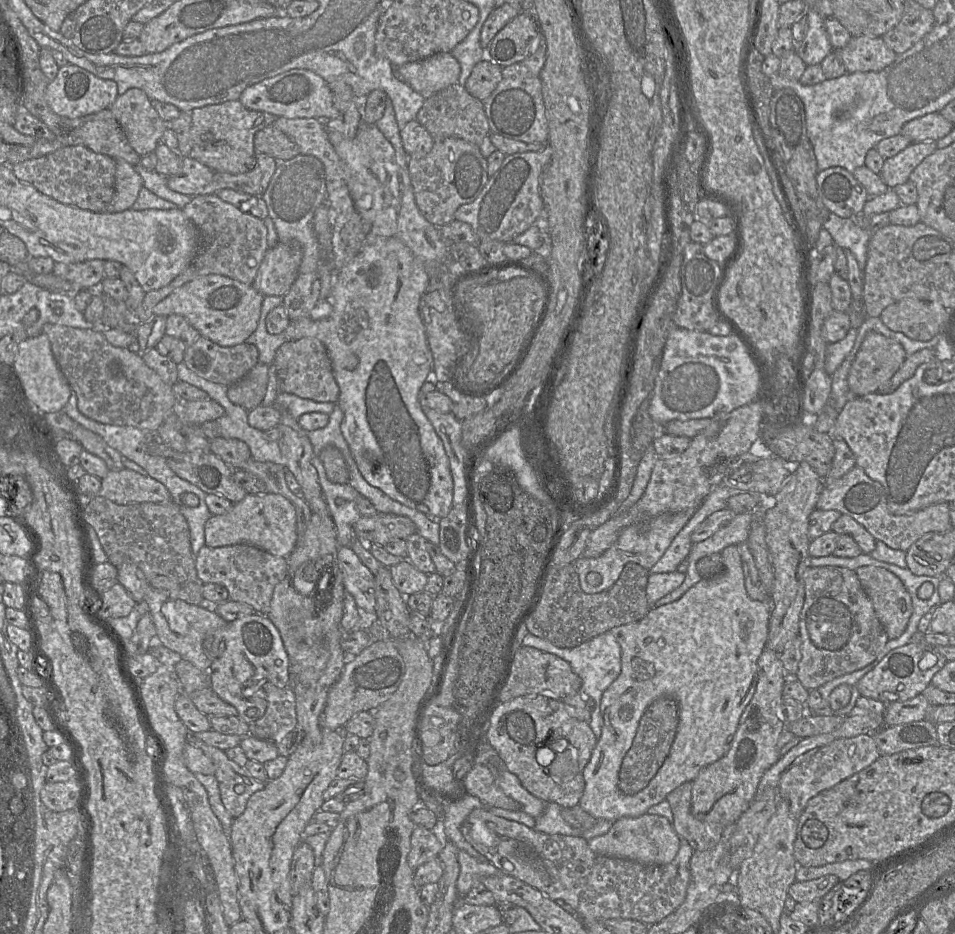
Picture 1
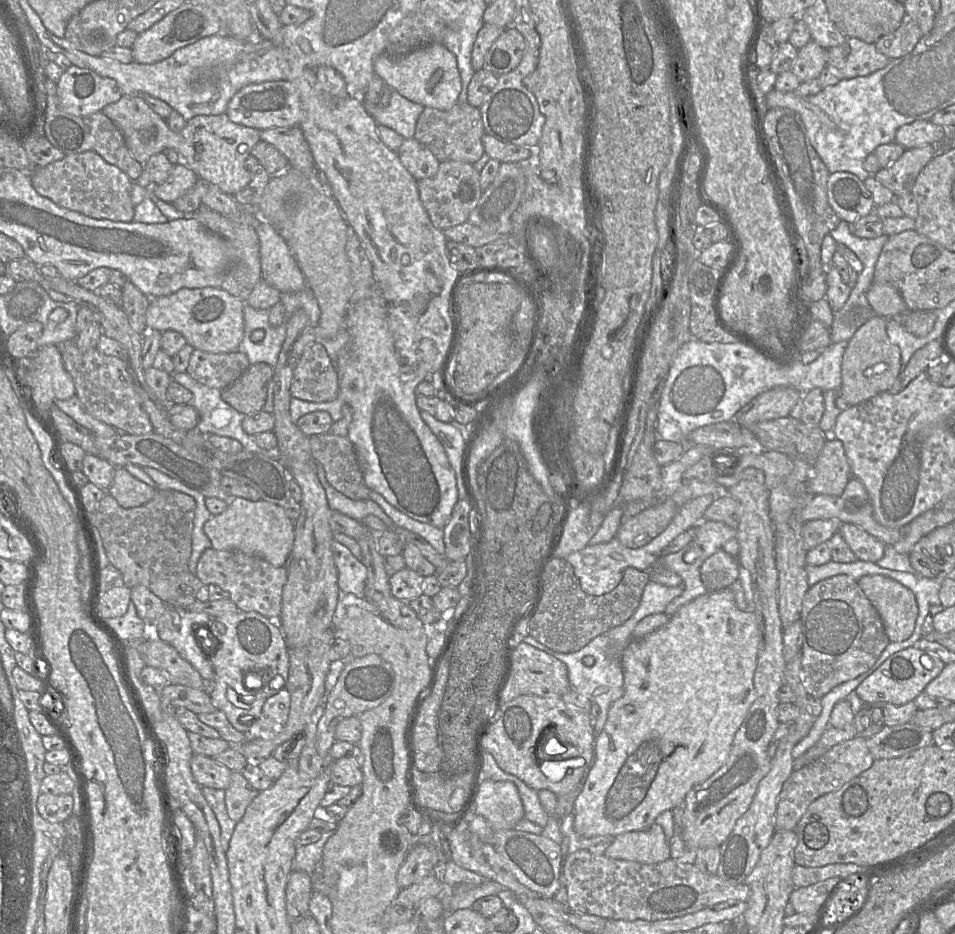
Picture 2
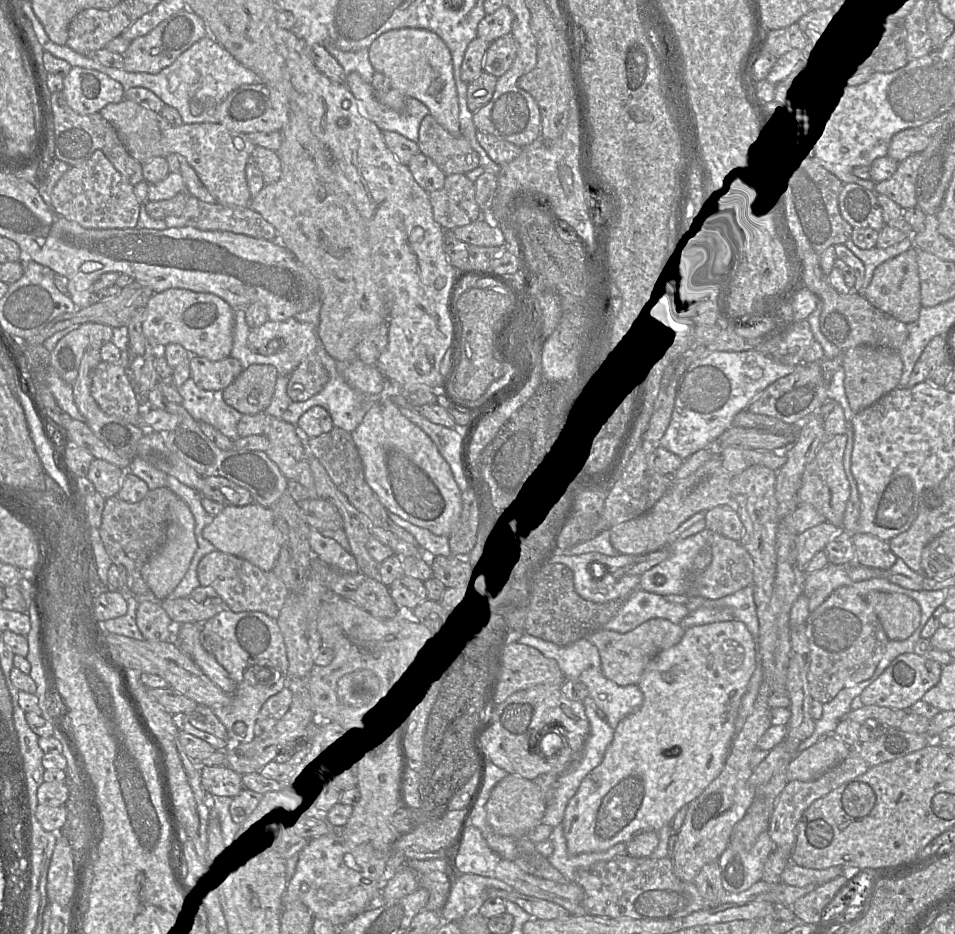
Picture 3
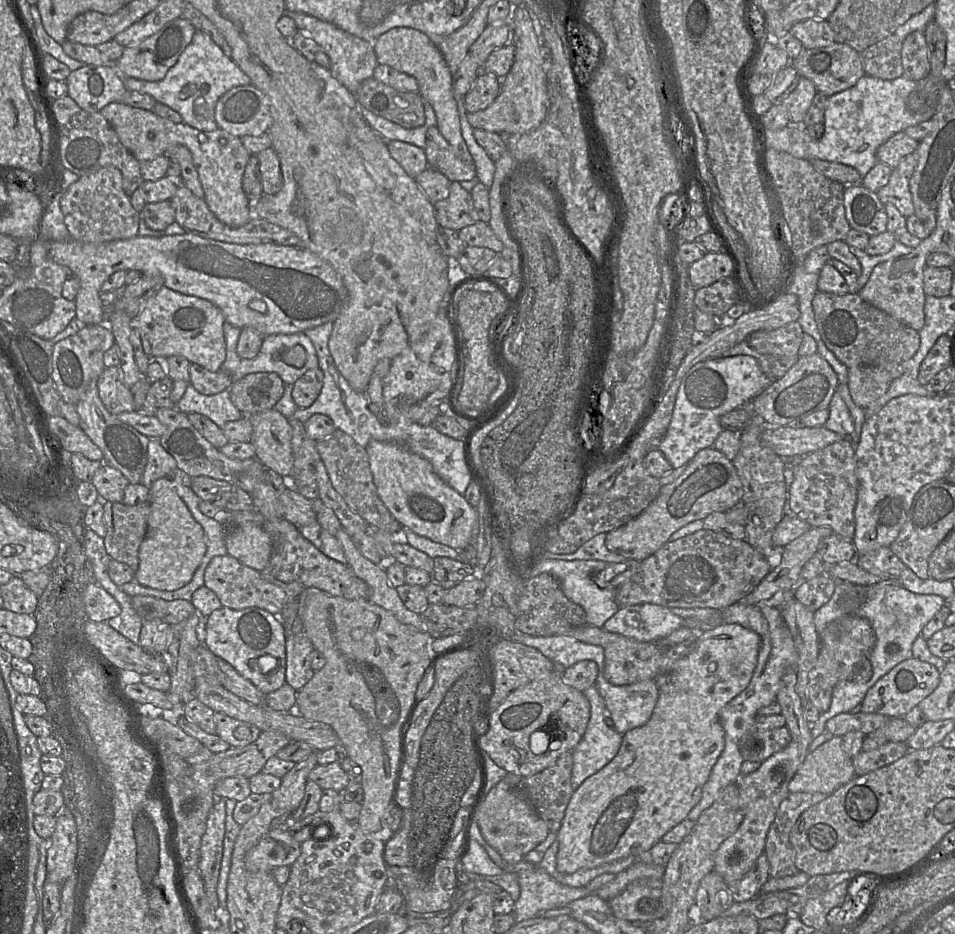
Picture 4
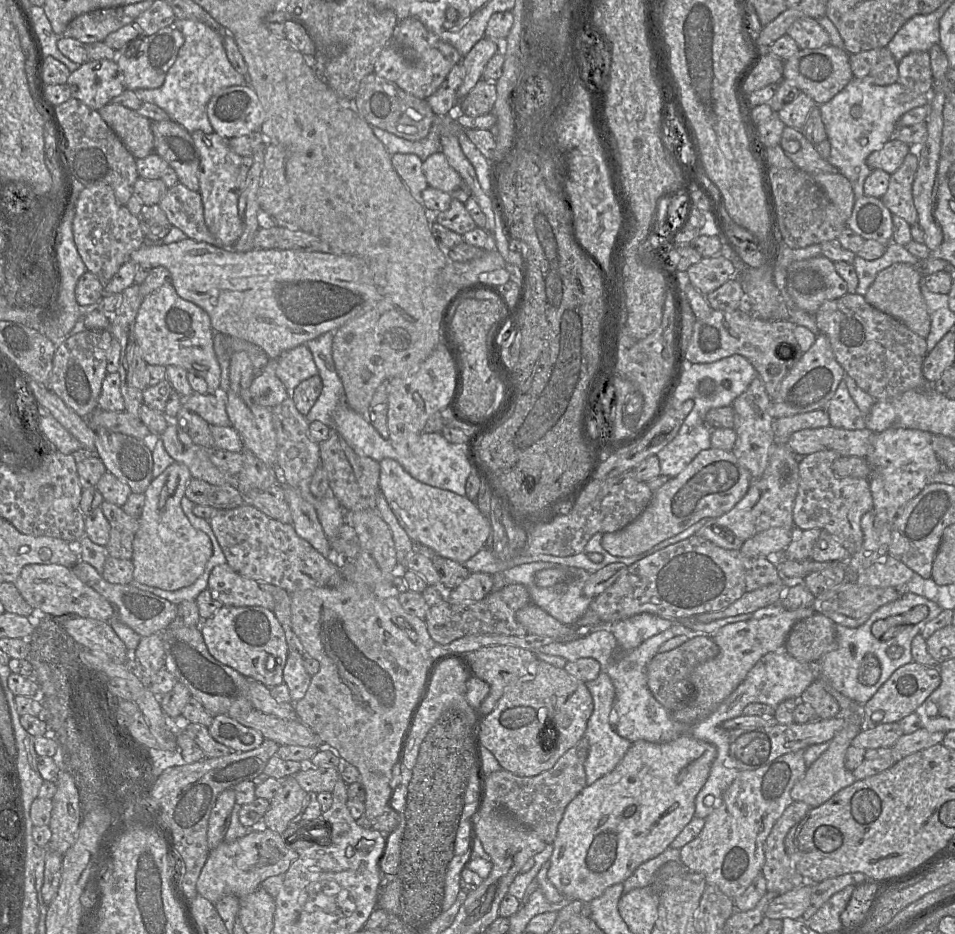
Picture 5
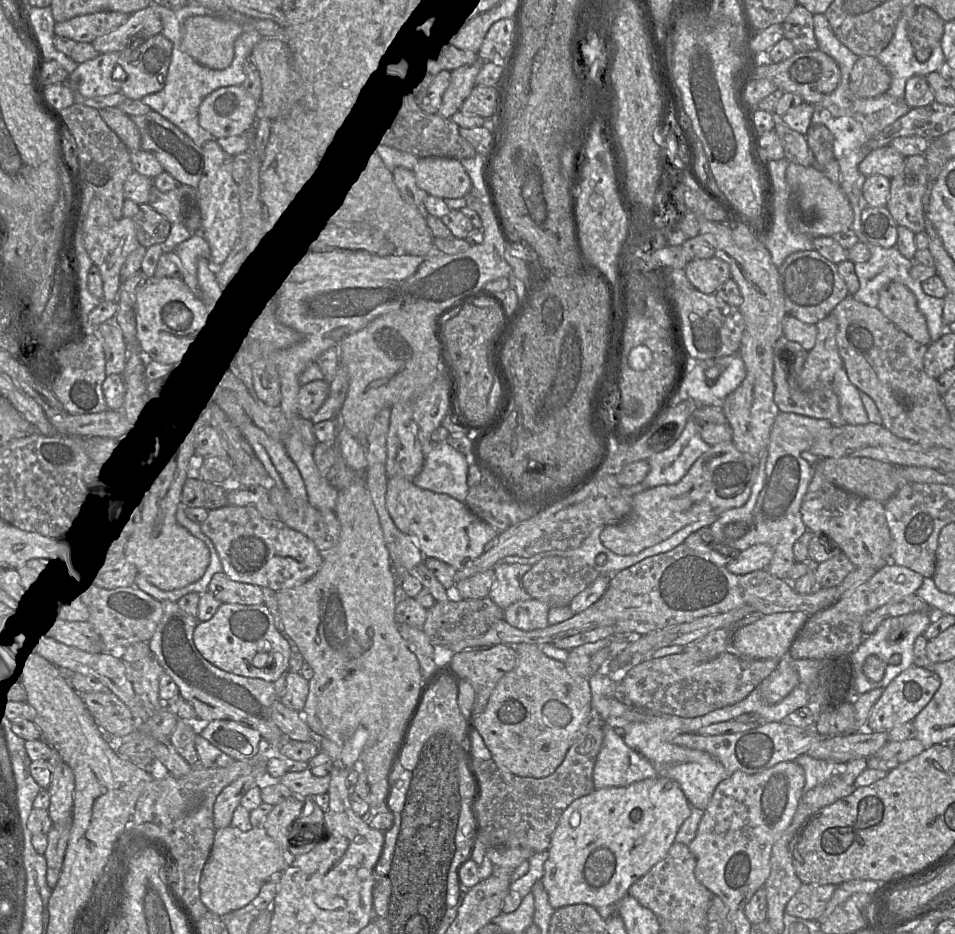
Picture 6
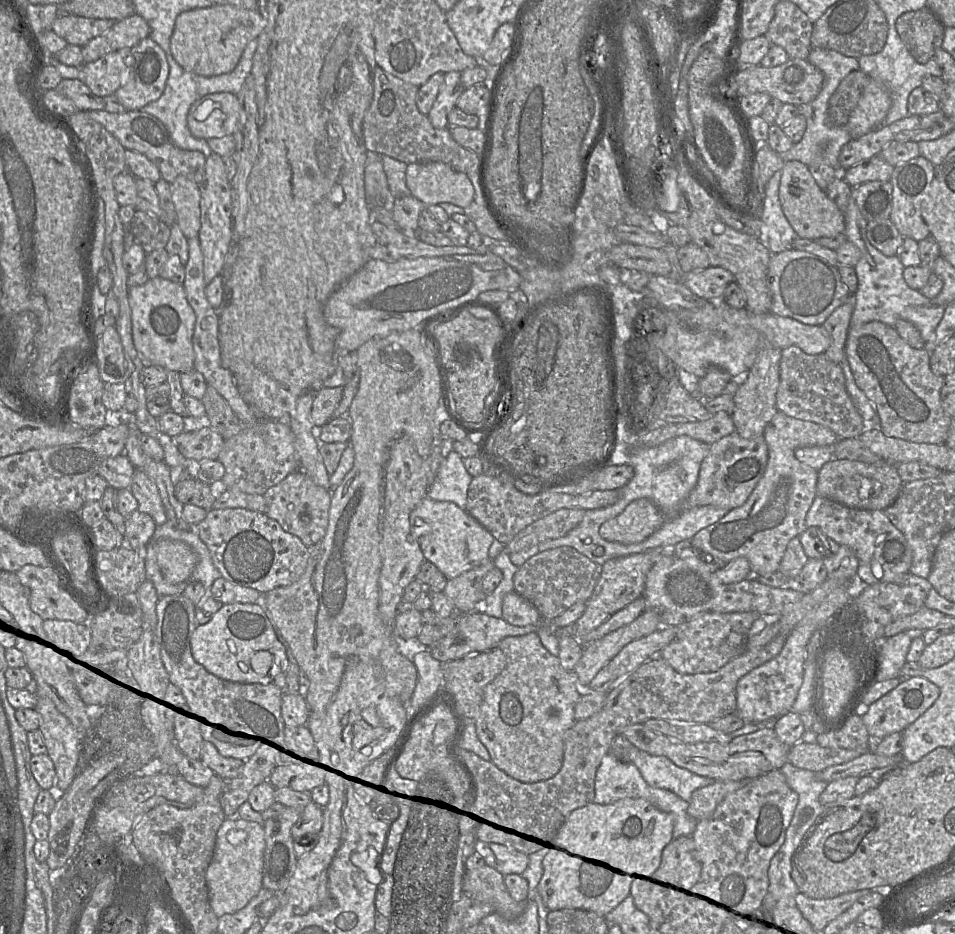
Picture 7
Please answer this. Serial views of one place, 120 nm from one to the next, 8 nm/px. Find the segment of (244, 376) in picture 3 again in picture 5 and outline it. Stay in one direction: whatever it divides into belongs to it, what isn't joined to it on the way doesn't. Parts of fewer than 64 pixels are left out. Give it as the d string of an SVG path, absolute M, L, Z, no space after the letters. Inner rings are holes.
M262 370L256 374L249 387L254 403L272 408L279 405L290 395L275 370Z

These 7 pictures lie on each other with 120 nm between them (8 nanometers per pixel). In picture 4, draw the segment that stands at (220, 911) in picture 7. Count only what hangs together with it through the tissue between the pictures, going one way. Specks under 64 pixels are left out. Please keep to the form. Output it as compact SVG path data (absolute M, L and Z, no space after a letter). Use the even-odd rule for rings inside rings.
M272 829L245 856L246 868L251 872L272 872L281 866L291 866L301 854L301 844L287 829Z

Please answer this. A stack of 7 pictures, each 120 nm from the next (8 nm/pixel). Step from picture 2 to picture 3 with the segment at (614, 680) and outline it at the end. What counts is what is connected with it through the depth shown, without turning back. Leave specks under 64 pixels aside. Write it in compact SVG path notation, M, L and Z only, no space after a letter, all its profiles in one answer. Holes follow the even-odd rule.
M525 633L518 642L539 650L547 658L554 659L567 679L584 683L588 695L593 698L597 707L605 712L606 721L613 729L622 719L636 712L642 706L644 697L638 685L619 686L606 678L602 671L599 651L586 638L581 638L566 646L559 646Z

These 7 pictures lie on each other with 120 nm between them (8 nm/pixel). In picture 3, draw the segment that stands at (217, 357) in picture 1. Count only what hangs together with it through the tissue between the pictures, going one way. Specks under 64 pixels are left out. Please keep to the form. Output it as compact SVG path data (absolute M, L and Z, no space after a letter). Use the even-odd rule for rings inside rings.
M191 355L189 362L190 379L206 391L223 391L243 371L240 362L231 356L219 361L210 361Z

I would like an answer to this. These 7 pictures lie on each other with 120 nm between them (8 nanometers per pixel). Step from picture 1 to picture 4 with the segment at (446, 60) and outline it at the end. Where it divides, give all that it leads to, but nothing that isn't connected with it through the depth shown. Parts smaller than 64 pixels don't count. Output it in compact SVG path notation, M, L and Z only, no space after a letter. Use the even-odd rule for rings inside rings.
M396 27L373 41L377 63L414 77L419 86L419 94L429 104L436 115L437 128L452 147L456 156L468 165L475 165L464 141L460 127L457 102L452 90L452 74L441 53L423 32L408 28Z

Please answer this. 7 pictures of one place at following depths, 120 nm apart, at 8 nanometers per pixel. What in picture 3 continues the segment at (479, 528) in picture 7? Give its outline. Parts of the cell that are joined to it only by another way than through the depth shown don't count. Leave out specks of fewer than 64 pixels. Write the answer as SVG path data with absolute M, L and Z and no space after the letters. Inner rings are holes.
M383 398L373 405L351 436L362 460L365 480L389 512L437 536L448 537L455 530L462 511L462 492L451 468L432 439L401 414L391 398Z

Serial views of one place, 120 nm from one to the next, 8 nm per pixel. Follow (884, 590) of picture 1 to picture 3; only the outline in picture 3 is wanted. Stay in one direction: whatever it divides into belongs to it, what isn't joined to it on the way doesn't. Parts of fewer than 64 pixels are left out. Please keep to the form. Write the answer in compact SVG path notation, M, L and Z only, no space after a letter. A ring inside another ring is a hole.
M870 591L864 598L889 640L904 641L918 628L921 609L911 597L902 593Z

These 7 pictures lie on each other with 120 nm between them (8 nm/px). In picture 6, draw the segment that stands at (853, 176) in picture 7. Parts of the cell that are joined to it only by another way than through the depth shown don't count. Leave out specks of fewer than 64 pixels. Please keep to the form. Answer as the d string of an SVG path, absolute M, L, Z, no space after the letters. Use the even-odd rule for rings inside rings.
M891 145L870 151L859 164L859 171L867 176L895 177L903 168L906 157Z

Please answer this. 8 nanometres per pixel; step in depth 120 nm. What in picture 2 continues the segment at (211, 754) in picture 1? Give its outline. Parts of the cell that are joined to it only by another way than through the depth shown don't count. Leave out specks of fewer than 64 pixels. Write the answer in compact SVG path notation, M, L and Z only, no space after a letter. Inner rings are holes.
M232 771L229 786L225 789L225 804L230 819L239 822L248 805L259 793L241 772Z

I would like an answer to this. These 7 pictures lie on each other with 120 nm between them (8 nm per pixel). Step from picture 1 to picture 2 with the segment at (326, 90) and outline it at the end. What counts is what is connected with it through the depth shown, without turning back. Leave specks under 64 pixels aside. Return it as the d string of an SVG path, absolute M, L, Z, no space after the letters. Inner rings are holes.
M288 80L250 84L235 93L228 103L226 114L232 122L258 130L299 126L301 121L299 93L295 85Z

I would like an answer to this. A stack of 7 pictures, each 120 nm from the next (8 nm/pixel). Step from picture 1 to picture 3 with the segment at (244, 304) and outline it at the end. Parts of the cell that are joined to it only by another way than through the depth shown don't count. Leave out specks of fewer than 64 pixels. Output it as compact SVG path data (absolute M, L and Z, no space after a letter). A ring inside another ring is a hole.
M170 288L154 293L148 300L144 309L142 332L151 351L159 351L167 344L176 343L191 355L219 361L230 356L234 313L225 300L212 293Z

